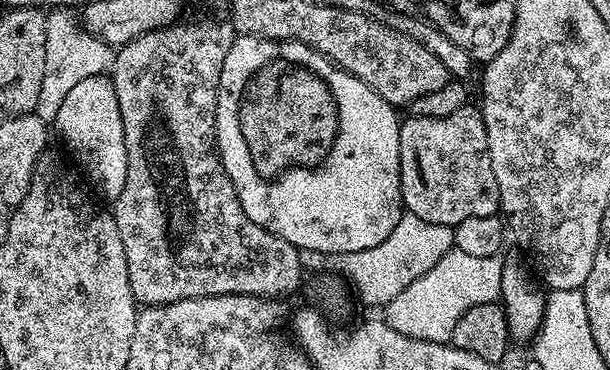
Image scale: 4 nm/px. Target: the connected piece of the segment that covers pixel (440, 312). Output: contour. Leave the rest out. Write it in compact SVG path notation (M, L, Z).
M453 248L438 261L436 267L387 304L383 320L406 337L448 344L457 319L461 319L469 307L500 300L503 262L502 256L481 259L478 255L465 255L465 251Z

